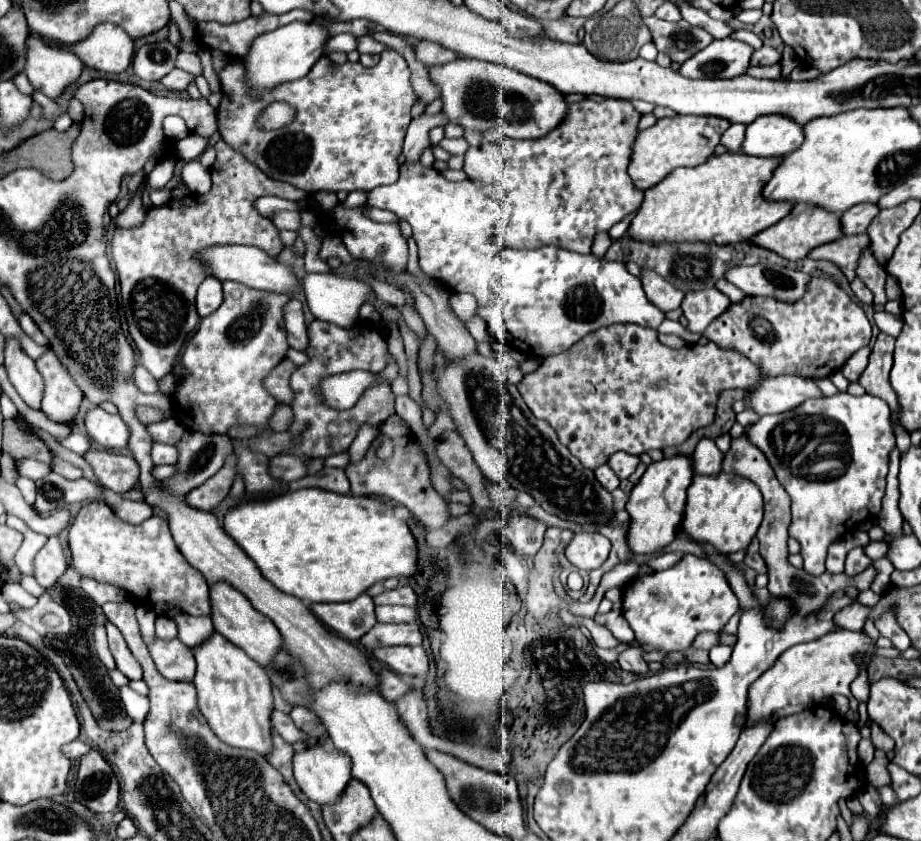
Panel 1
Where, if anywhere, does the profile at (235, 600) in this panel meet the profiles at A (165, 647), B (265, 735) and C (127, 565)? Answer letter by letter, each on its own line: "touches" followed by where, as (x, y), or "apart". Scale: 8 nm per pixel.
A: apart
B: touches (241, 649)
C: touches (210, 601)

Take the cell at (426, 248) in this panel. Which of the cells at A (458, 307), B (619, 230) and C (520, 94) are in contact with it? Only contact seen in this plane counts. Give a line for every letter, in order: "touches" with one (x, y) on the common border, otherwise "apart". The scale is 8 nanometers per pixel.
A: touches (464, 292)
B: touches (620, 219)
C: touches (545, 132)

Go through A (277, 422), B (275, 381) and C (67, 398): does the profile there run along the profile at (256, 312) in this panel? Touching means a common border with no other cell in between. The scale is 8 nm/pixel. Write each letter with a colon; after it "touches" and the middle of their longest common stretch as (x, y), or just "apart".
A: touches (272, 415)
B: touches (267, 375)
C: apart

